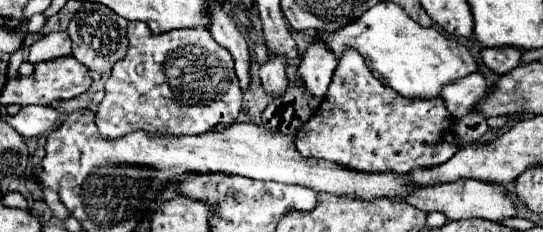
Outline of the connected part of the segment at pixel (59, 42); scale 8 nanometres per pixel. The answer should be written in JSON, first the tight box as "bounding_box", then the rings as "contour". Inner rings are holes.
{"bounding_box":[29,30,71,64],"contour":[[[59,30],[59,32],[51,32],[43,38],[39,38],[29,52],[29,62],[37,64],[37,62],[49,62],[53,58],[63,58],[63,56],[71,56],[71,38],[67,32]]]}

